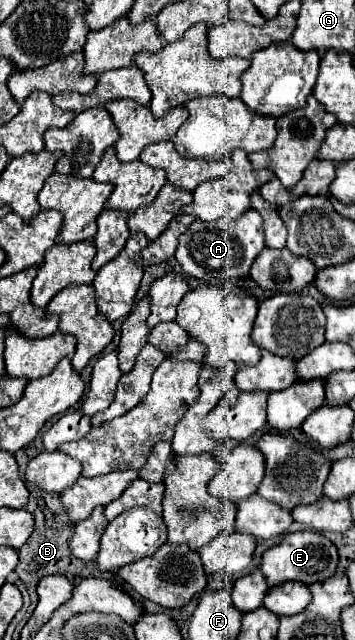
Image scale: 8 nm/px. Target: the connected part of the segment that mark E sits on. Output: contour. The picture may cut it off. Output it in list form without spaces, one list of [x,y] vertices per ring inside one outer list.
[[[299,530],[299,532],[285,534],[285,538],[277,546],[265,550],[259,568],[267,580],[267,586],[271,588],[287,580],[299,580],[303,584],[319,582],[335,574],[337,562],[339,562],[337,548],[327,536],[323,536],[321,532],[313,532],[313,530]]]

